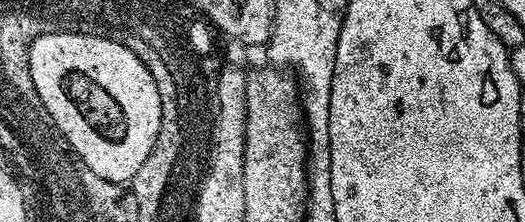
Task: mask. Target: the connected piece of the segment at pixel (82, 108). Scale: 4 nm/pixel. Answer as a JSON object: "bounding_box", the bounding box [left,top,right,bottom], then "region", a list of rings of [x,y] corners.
{"bounding_box":[27,31,162,179],"region":[[[69,31],[49,32],[33,40],[31,48],[27,52],[27,64],[29,65],[32,83],[35,86],[34,94],[43,99],[47,99],[49,113],[55,115],[55,120],[63,127],[63,131],[70,133],[71,144],[73,144],[74,147],[79,147],[80,153],[87,158],[89,169],[97,170],[103,174],[104,177],[109,177],[110,179],[123,179],[129,173],[135,175],[135,166],[144,165],[148,151],[153,149],[154,142],[157,141],[158,129],[162,119],[161,97],[159,96],[157,85],[154,83],[154,79],[145,64],[125,45],[113,41],[106,35],[87,35],[81,32]]]}

